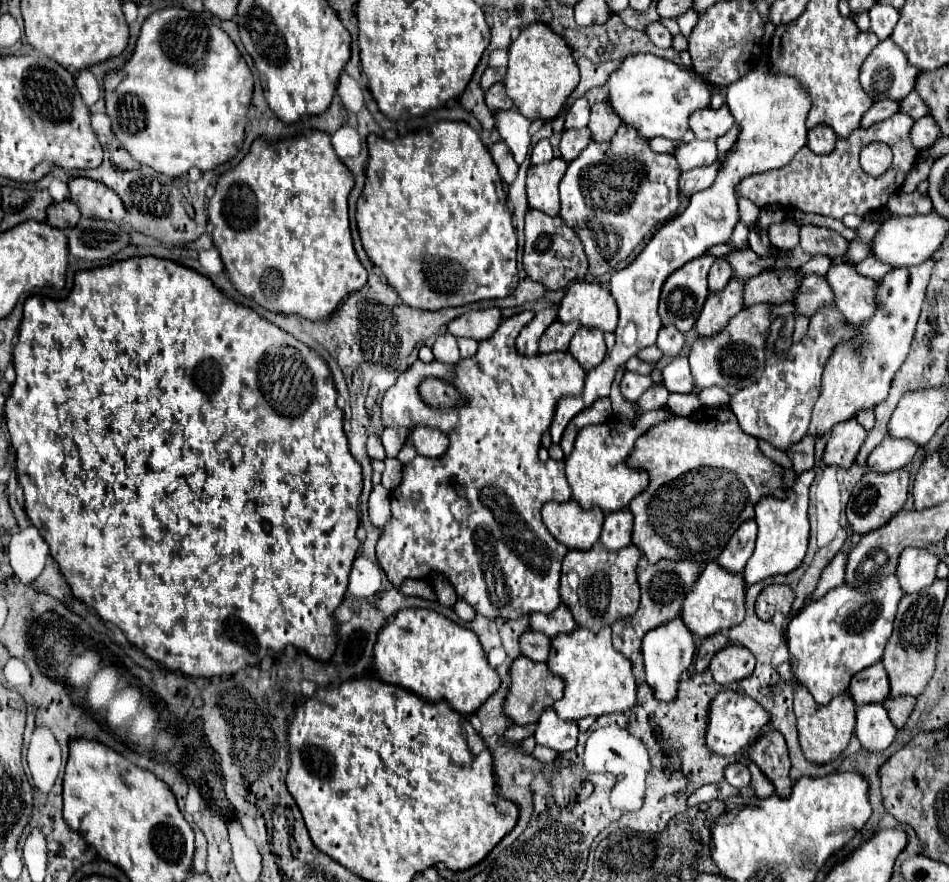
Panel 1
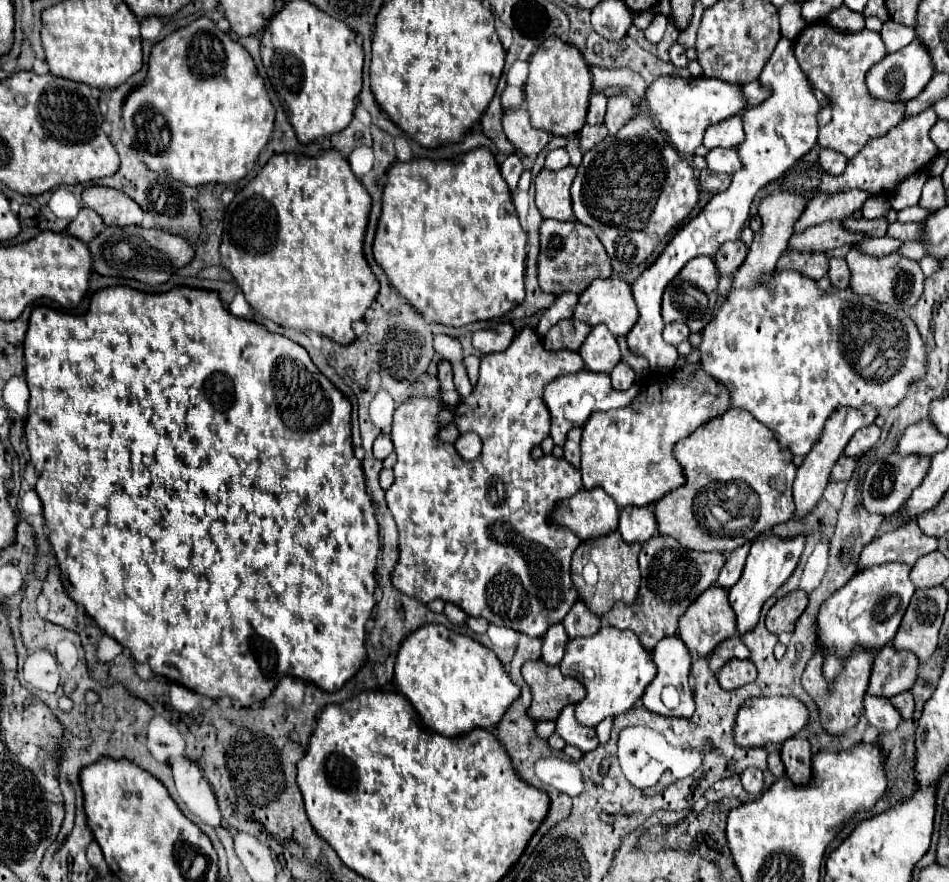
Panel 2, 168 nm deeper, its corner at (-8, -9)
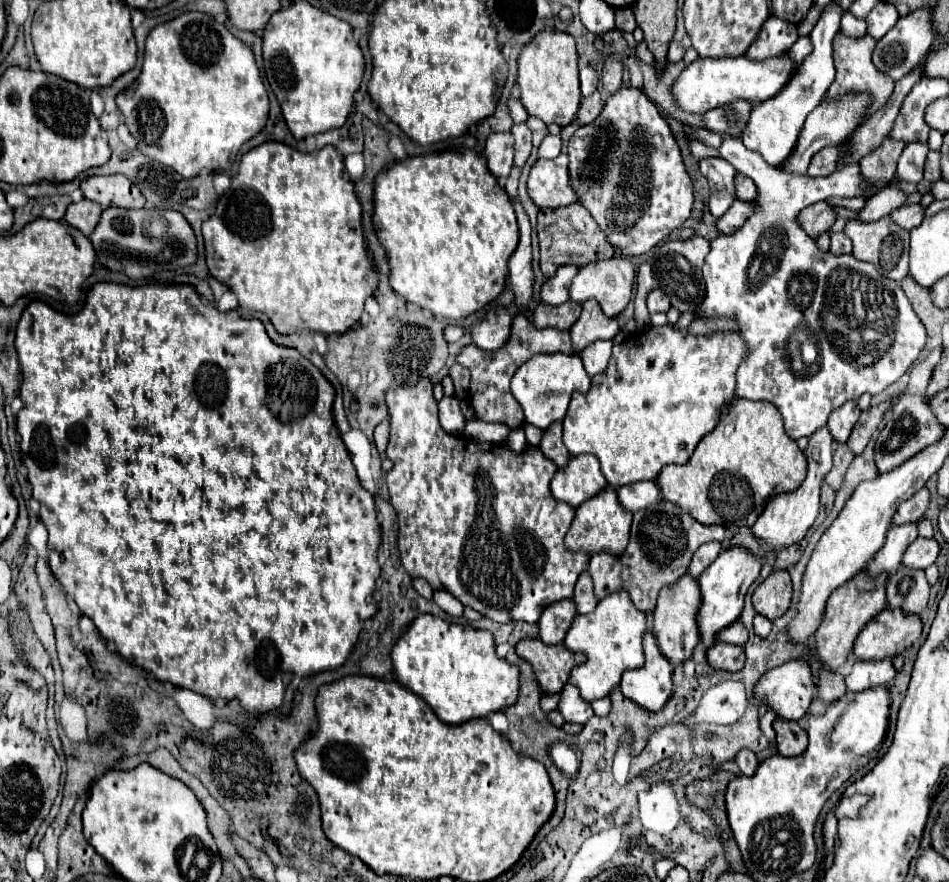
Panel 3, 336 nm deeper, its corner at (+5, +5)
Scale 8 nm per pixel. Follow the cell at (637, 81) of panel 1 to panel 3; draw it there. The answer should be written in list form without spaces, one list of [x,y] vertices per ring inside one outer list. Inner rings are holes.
[[[784,51],[782,55],[776,55],[776,57],[762,59],[762,61],[754,61],[746,55],[740,55],[734,59],[698,57],[678,77],[678,83],[674,85],[674,97],[678,99],[682,109],[706,113],[718,105],[732,103],[736,99],[748,99],[752,103],[766,101],[766,99],[774,97],[774,93],[780,93],[782,85],[786,85],[786,81],[790,81],[790,77],[794,73],[796,73],[796,63],[790,59],[788,51]]]

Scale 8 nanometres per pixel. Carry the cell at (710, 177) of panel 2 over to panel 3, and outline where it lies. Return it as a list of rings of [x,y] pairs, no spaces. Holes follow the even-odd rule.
[[[702,159],[700,171],[708,179],[710,197],[718,201],[708,201],[710,213],[720,219],[734,201],[734,179],[736,169],[726,159]]]

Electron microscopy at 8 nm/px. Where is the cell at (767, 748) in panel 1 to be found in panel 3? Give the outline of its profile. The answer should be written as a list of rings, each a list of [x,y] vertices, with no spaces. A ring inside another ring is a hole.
[[[776,719],[774,731],[776,731],[776,747],[778,747],[780,755],[794,757],[794,755],[802,755],[802,751],[806,751],[808,735],[796,721]]]

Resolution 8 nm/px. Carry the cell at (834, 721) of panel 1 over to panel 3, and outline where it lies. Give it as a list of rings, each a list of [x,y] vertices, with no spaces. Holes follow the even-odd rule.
[[[866,569],[862,573],[856,573],[854,579],[850,579],[846,585],[838,587],[830,595],[822,623],[814,633],[816,647],[818,647],[818,659],[822,657],[820,661],[824,663],[824,667],[830,667],[832,671],[836,671],[846,661],[860,629],[872,617],[876,617],[884,609],[884,605],[886,605],[886,581],[878,581],[878,585],[874,585],[874,581],[866,581]]]

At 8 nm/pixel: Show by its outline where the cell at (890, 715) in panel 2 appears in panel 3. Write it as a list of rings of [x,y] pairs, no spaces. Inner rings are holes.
[[[856,661],[846,675],[846,687],[852,693],[872,689],[876,685],[890,685],[896,675],[892,661]]]

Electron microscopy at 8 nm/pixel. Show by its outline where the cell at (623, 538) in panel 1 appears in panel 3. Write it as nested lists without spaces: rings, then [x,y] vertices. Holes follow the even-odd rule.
[[[656,481],[624,485],[618,489],[618,499],[626,511],[636,513],[648,505],[654,505],[660,499],[660,489],[658,489]]]

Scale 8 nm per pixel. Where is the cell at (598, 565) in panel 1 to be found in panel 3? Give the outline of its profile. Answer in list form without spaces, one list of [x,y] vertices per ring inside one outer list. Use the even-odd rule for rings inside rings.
[[[608,485],[606,489],[602,489],[602,493],[598,493],[598,497],[584,501],[576,509],[572,527],[566,533],[566,547],[572,551],[584,551],[588,555],[600,553],[600,551],[610,551],[612,555],[620,555],[628,543],[630,523],[632,523],[632,513],[626,513],[622,505],[618,505],[616,489],[610,489]]]

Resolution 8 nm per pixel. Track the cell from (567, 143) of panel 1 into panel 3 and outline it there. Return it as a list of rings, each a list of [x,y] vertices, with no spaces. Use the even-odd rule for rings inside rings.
[[[594,91],[590,97],[582,99],[580,111],[578,111],[578,121],[580,125],[586,125],[590,121],[594,121],[598,117],[598,113],[602,111],[602,99],[600,99],[600,91]]]

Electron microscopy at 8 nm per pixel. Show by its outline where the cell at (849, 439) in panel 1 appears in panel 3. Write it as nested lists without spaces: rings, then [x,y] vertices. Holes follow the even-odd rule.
[[[846,401],[842,409],[836,409],[828,419],[828,431],[836,443],[846,443],[850,437],[850,429],[860,417],[860,407],[856,401]]]

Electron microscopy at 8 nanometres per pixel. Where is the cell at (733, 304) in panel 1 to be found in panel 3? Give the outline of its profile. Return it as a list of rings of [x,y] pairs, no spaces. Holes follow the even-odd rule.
[[[846,97],[846,101],[838,101],[838,105],[834,105],[834,101],[822,101],[822,105],[818,105],[818,109],[814,109],[810,117],[806,119],[806,125],[798,139],[798,147],[788,159],[788,163],[784,165],[784,169],[792,173],[806,173],[810,159],[820,149],[830,147],[830,145],[840,145],[854,133],[854,129],[860,125],[858,117],[866,113],[866,105],[870,105],[870,97]]]

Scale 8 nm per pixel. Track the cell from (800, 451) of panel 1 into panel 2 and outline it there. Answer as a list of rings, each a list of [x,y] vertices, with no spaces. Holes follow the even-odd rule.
[[[839,457],[835,467],[831,469],[831,479],[833,483],[839,483],[839,481],[849,481],[853,471],[855,471],[855,465],[857,465],[857,459],[849,459],[849,457]]]

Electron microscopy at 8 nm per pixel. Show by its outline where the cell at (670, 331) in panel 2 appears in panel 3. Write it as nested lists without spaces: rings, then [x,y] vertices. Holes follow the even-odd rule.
[[[652,289],[648,293],[648,311],[650,313],[666,313],[670,309],[670,301],[666,297],[666,293],[662,293],[662,289]]]

